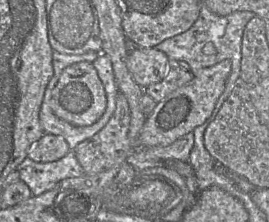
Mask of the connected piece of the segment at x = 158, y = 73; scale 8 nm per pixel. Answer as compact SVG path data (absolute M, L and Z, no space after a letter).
M138 47L128 56L128 70L142 88L160 82L168 67L168 56L155 47Z

